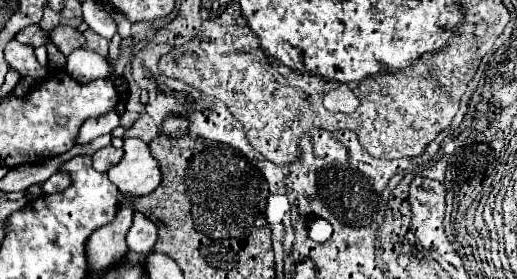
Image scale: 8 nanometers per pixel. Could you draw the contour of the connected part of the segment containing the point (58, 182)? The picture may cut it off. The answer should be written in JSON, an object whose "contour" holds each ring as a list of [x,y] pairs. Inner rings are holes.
{"contour":[[[56,173],[56,175],[52,175],[44,185],[42,185],[42,191],[44,193],[56,193],[56,191],[64,191],[64,189],[68,189],[70,187],[70,175],[68,173]]]}

